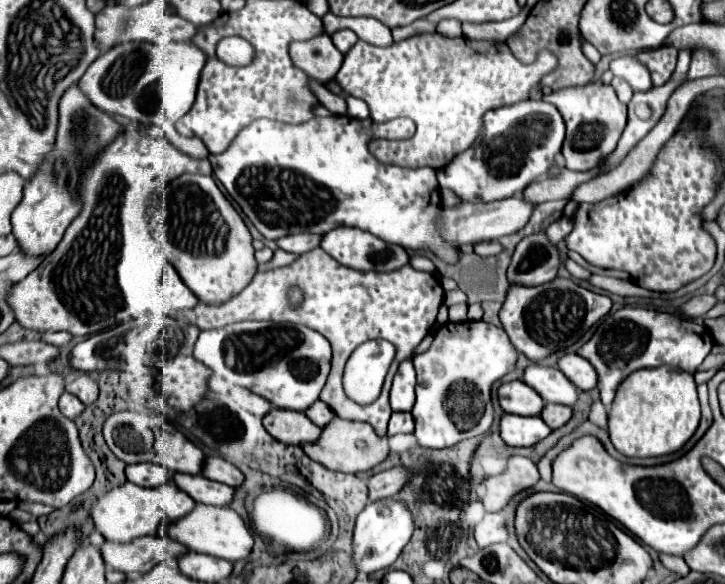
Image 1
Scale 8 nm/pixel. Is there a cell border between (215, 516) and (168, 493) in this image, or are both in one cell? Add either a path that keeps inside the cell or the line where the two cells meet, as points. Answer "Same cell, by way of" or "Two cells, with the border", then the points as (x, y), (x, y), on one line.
Two cells, with the border (159, 534), (161, 524), (178, 522), (181, 518), (191, 514), (197, 504)

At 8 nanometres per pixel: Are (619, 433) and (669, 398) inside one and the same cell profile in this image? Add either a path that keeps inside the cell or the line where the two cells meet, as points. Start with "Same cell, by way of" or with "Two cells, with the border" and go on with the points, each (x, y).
Same cell, by way of (648, 416)

